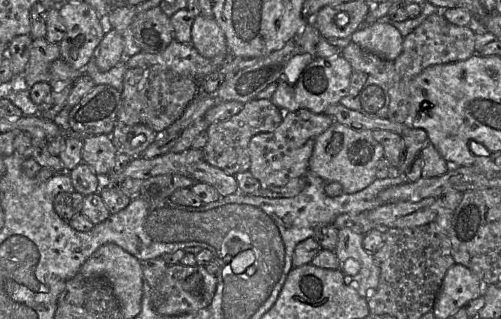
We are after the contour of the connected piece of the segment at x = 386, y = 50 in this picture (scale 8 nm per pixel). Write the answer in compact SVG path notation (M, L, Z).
M376 21L359 28L351 36L351 42L377 56L394 61L402 52L403 36L397 28L385 21Z

